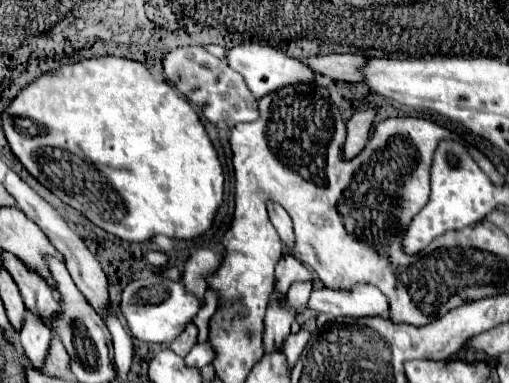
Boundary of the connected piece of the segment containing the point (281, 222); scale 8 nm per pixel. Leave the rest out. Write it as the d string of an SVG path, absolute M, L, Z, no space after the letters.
M268 202L268 214L270 214L270 220L272 220L276 232L280 234L280 240L284 242L284 246L286 246L288 252L292 254L294 248L296 248L292 218L290 218L288 212L286 212L280 204L276 204L276 202Z

